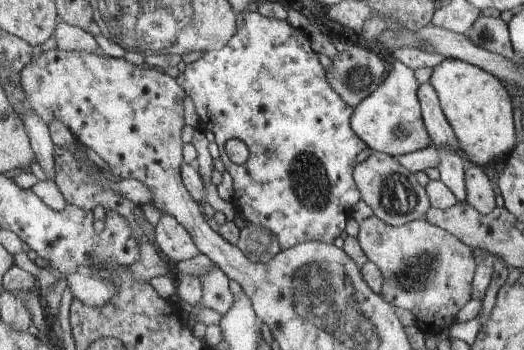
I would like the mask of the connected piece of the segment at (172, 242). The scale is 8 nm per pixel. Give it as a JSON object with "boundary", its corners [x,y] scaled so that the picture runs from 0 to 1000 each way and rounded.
{"boundary":[[[309,611],[294,666],[294,703],[330,757],[382,723],[366,669],[336,620]]]}

